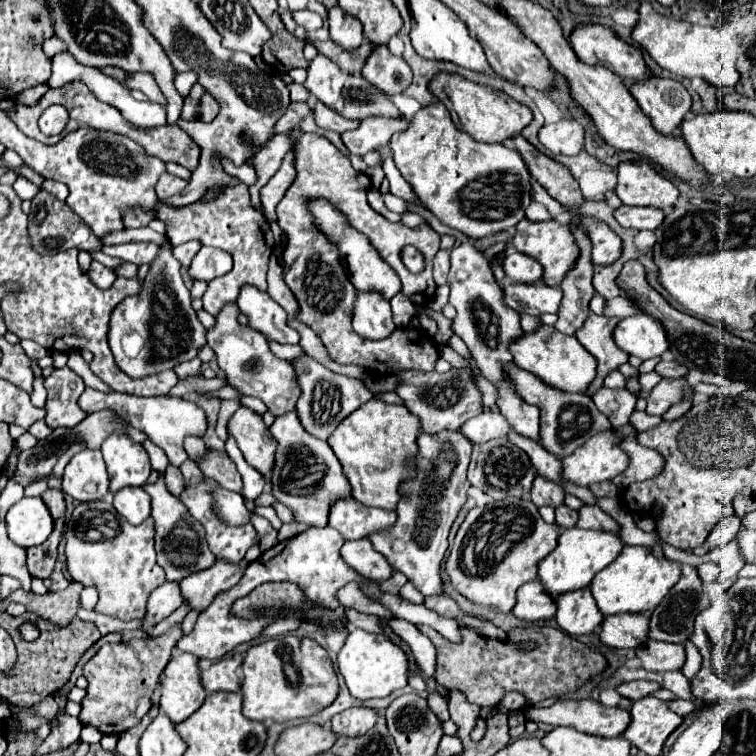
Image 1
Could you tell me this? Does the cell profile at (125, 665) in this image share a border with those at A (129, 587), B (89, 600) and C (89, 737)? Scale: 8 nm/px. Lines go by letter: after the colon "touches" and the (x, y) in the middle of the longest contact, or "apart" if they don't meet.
A: apart
B: apart
C: touches (94, 727)

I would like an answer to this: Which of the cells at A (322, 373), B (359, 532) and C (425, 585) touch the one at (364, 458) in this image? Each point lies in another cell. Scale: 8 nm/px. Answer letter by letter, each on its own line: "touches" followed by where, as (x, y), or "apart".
A: touches (347, 415)
B: touches (370, 505)
C: touches (413, 470)

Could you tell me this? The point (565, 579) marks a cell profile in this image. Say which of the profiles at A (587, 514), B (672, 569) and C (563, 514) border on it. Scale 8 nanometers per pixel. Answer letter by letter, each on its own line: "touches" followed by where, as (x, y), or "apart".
A: touches (598, 529)
B: touches (606, 566)
C: touches (567, 527)

